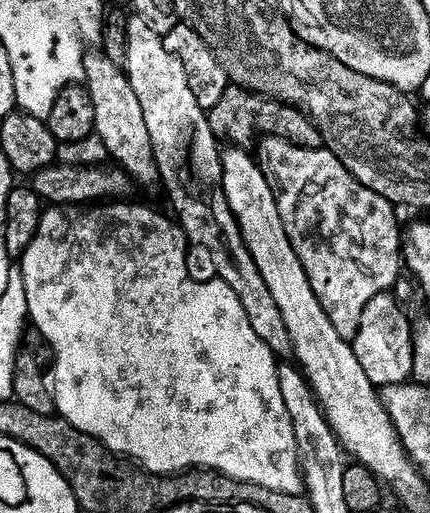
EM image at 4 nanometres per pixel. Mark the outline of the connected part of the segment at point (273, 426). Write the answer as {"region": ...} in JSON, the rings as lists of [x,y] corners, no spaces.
{"region":[[[93,202],[88,206],[54,204],[46,207],[39,218],[35,238],[31,238],[27,250],[19,257],[23,290],[27,294],[28,319],[53,351],[51,391],[56,415],[71,422],[71,426],[80,432],[94,436],[110,452],[136,462],[146,472],[176,474],[190,468],[212,468],[236,480],[267,486],[267,490],[279,490],[283,494],[302,493],[304,485],[297,460],[295,433],[279,390],[278,357],[274,356],[267,342],[255,334],[239,298],[235,298],[235,290],[231,290],[227,282],[216,278],[196,280],[189,273],[189,264],[185,261],[187,241],[180,223],[176,219],[168,220],[163,213],[145,204],[125,203],[129,202]]]}

